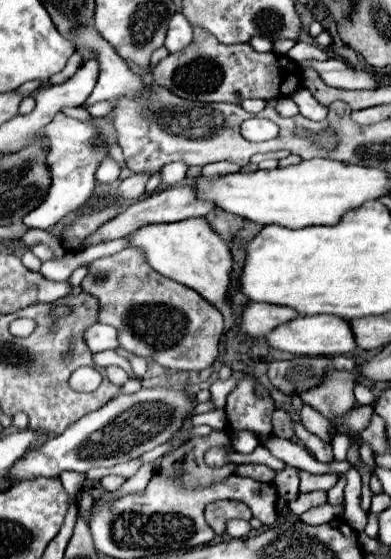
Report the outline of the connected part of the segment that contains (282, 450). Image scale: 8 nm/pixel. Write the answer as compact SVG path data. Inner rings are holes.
M270 437L264 443L280 461L284 461L290 467L308 471L308 473L338 473L344 475L344 471L348 471L350 463L348 461L330 461L330 463L322 463L318 461L310 451L306 451L302 445L296 445L288 439L280 439L280 437Z

